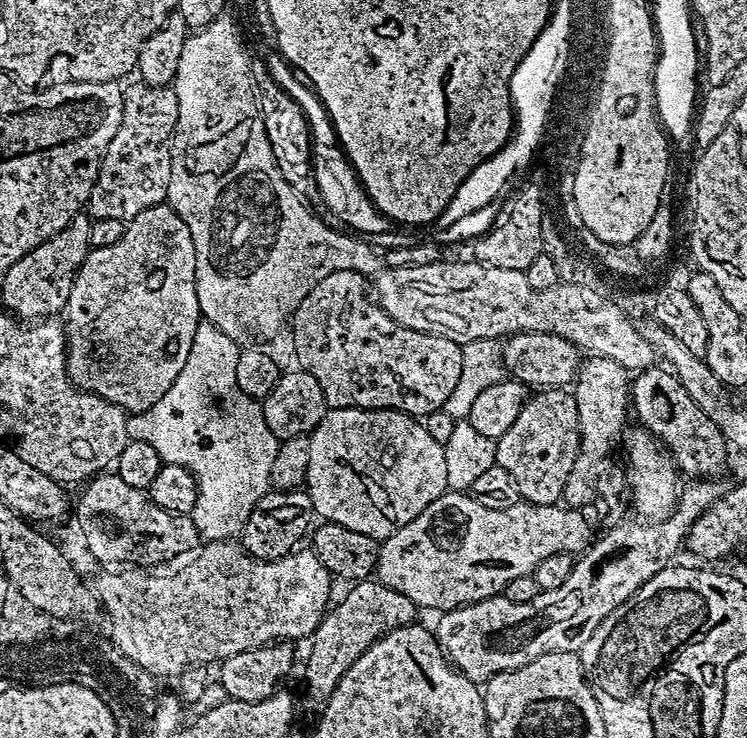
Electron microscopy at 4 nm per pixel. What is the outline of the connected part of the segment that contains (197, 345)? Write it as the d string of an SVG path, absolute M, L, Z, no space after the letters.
M202 320L195 331L193 345L190 346L190 355L186 358L186 363L182 366L182 371L178 374L166 394L150 406L149 410L133 413L127 422L127 434L129 439L134 441L149 442L154 450L158 451L158 456L164 460L166 464L182 465L184 468L191 470L196 482L199 486L198 498L195 500L195 506L190 513L197 535L207 543L214 541L230 540L239 537L245 528L246 522L249 521L250 511L254 510L258 499L264 496L270 490L272 475L270 469L274 464L274 457L277 453L279 440L274 438L274 434L270 432L270 428L266 424L263 405L244 392L238 386L238 378L235 377L235 368L238 366L238 354L240 353L241 345L229 335L223 334L222 330L218 330L212 323Z

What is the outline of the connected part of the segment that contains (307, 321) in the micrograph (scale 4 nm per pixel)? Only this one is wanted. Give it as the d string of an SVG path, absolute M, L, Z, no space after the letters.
M334 270L326 274L326 278L322 278L322 282L318 282L318 286L314 286L314 290L310 290L310 294L306 294L306 298L302 298L302 302L294 309L290 317L290 328L291 324L292 348L296 351L297 362L300 363L297 365L303 371L314 374L314 378L318 378L318 386L322 386L322 394L326 394L329 408L392 408L396 412L407 412L409 416L423 418L431 412L443 409L444 403L450 398L450 394L462 378L463 350L461 345L450 342L450 338L422 334L418 330L410 330L394 322L394 318L390 318L390 314L386 314L386 310L382 310L370 295L370 284L366 277L354 270Z

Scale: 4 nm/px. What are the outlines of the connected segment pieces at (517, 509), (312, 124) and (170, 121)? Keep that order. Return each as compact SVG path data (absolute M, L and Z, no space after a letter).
M449 490L430 502L430 506L426 506L418 518L406 522L406 526L383 540L374 576L376 580L410 598L417 609L436 608L437 613L449 612L458 606L501 595L510 578L533 575L538 562L542 562L542 558L550 558L550 554L583 553L593 539L592 528L584 514L560 502L552 505L519 502L509 509L494 510L479 505L471 494Z
M285 79L283 85L284 89L298 102L298 106L302 106L308 119L308 129L312 132L314 184L316 180L316 188L320 191L325 206L345 224L341 224L345 229L351 230L353 233L373 238L372 236L378 235L379 232L386 231L390 227L390 221L381 209L380 212L376 209L377 201L370 199L368 191L360 183L353 161L348 159L345 149L340 147L340 141L336 139L336 129L332 127L332 119L324 109L320 97L304 82L299 84L296 80Z
M143 82L124 88L122 126L104 152L104 161L86 205L92 220L133 220L142 210L165 203L170 186L172 136L178 122L178 94L175 87L150 86Z

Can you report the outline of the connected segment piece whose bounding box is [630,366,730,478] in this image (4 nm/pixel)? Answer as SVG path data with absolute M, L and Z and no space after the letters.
M667 367L644 368L631 377L630 408L640 419L639 427L656 437L667 448L676 467L688 478L716 478L730 464L730 445L722 430L710 422L706 410L686 394L686 386Z

